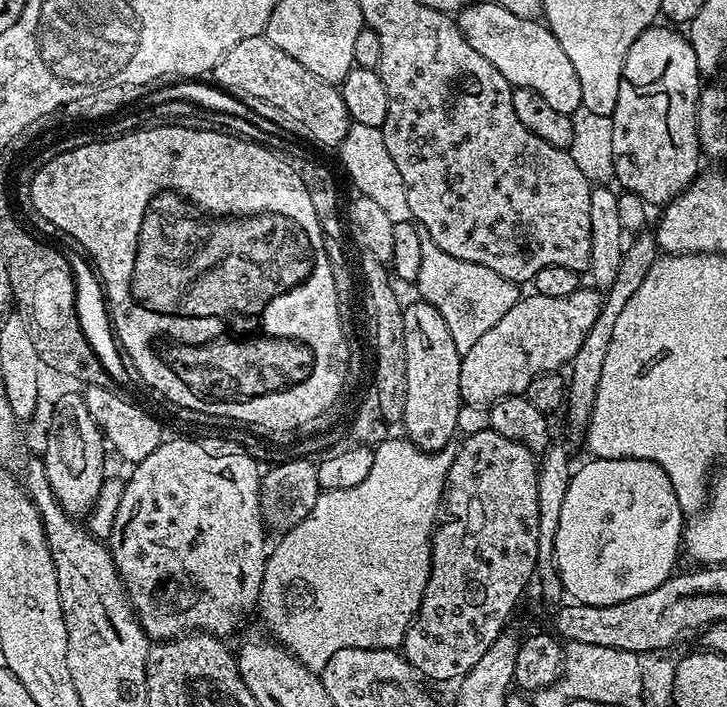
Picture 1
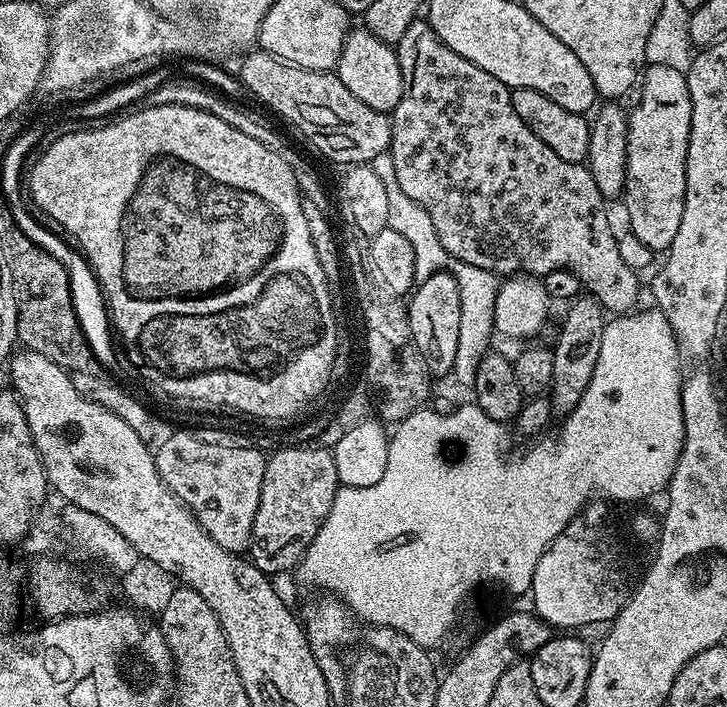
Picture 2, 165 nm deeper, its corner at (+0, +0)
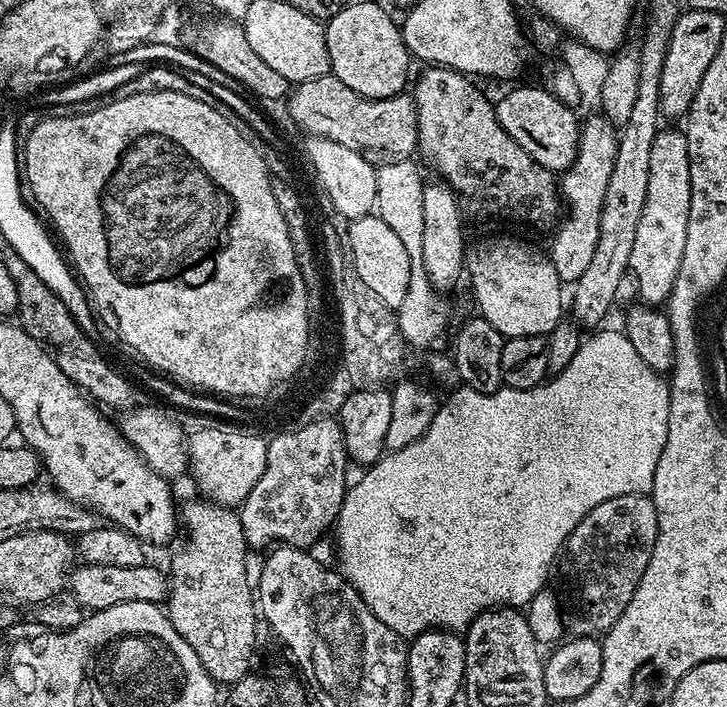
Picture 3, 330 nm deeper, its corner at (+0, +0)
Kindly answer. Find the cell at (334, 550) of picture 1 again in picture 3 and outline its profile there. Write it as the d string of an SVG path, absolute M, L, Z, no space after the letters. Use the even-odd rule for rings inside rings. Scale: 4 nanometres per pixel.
M604 330L593 331L589 335L593 336L581 343L578 354L570 358L566 370L555 373L533 388L505 386L490 394L463 386L455 389L449 395L452 397L437 407L428 429L420 433L416 441L381 456L365 471L368 473L357 484L355 481L345 491L340 517L334 525L336 548L340 551L338 568L344 579L354 586L354 590L366 602L366 606L370 606L373 614L386 622L390 630L405 638L420 636L429 630L460 634L472 625L478 614L487 612L489 608L523 609L547 585L544 583L548 580L548 571L561 555L568 535L574 526L578 526L578 522L582 522L582 518L586 518L586 514L590 514L590 510L594 510L594 506L626 494L651 493L654 470L658 466L658 458L662 458L662 446L666 446L670 418L668 384L661 373L650 370L650 366L642 362L623 331L600 331Z

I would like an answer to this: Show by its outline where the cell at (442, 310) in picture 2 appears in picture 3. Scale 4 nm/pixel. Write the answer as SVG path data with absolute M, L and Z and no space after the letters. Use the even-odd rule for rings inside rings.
M436 178L425 183L424 193L422 194L422 258L424 269L428 278L437 290L452 288L456 284L456 279L462 276L466 268L466 243L464 244L464 216L460 213L462 209L461 201L449 184Z

